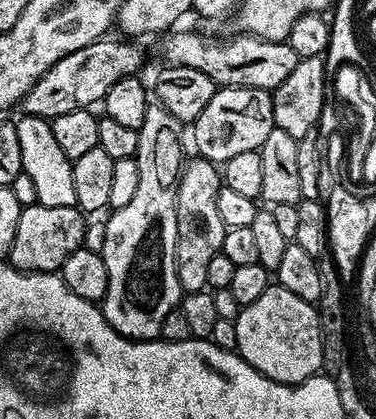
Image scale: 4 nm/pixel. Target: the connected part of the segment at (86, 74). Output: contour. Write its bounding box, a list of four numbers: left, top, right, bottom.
[20,40,142,119]

